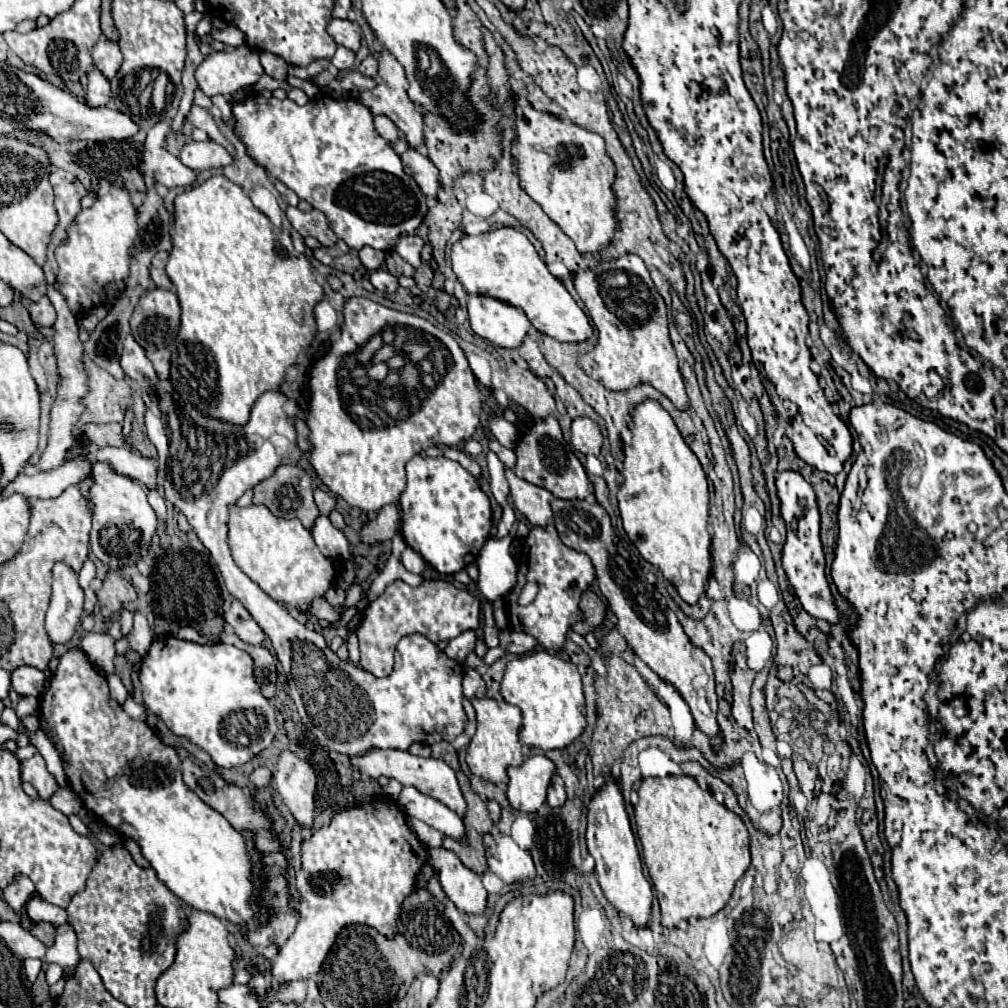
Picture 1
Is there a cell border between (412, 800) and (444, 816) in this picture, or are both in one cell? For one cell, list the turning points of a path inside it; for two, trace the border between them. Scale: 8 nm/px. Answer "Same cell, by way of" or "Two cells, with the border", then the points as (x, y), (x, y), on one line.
Same cell, by way of (413, 797), (420, 804)

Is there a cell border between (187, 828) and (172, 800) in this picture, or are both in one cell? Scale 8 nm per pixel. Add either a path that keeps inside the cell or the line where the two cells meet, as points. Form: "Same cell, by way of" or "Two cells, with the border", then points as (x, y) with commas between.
Same cell, by way of (178, 813)

